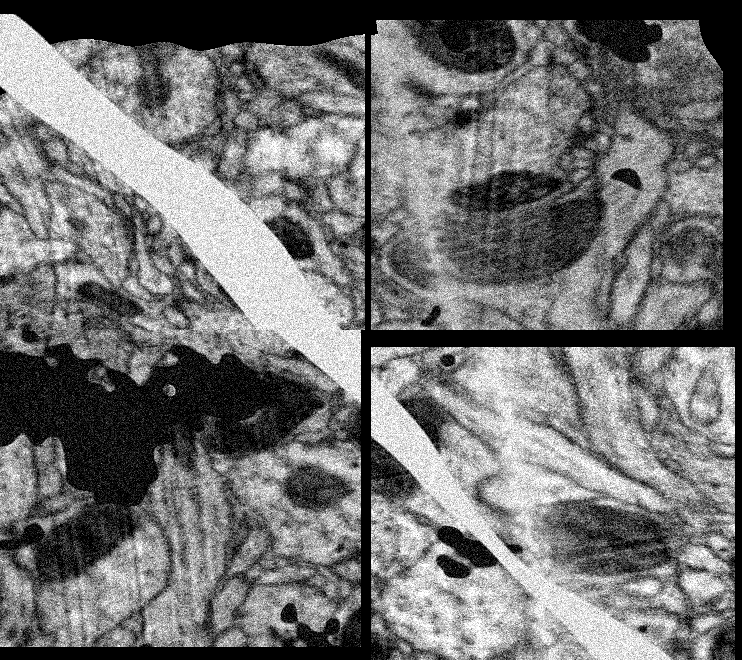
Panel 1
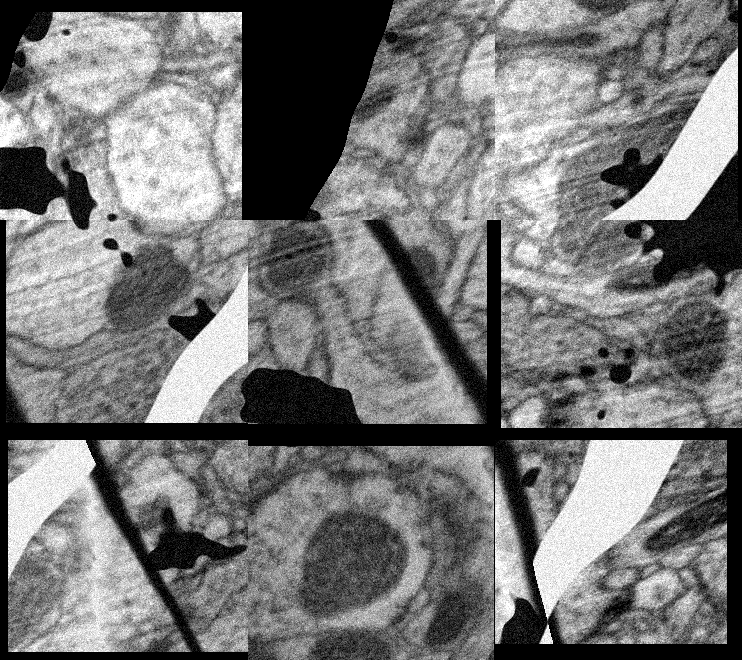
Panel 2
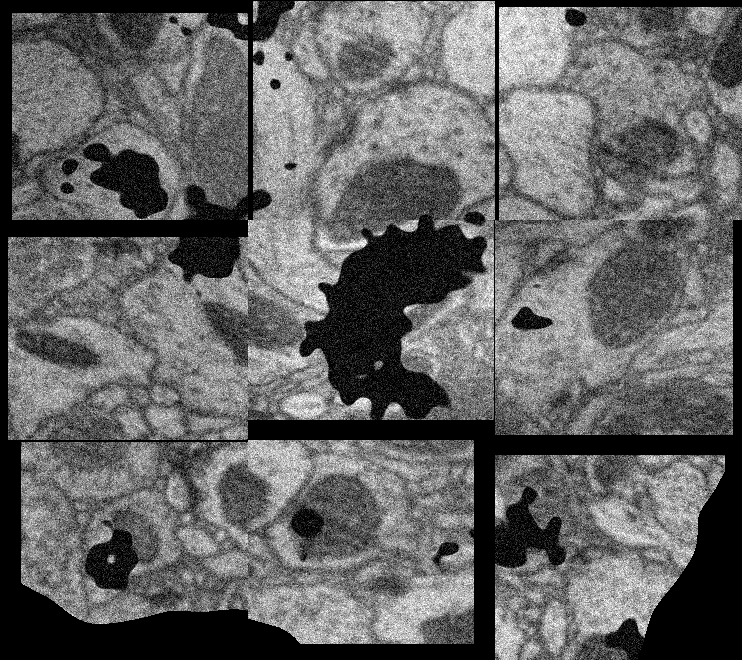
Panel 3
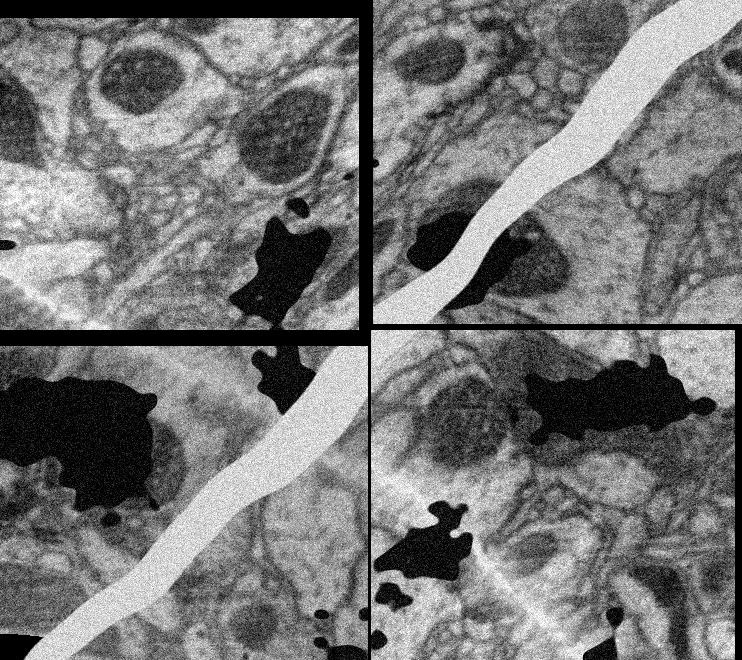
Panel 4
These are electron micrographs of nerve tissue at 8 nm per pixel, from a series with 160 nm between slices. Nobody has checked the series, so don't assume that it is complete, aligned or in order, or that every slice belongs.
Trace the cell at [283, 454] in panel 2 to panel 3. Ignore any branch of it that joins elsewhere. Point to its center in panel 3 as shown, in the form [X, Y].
[308, 54]

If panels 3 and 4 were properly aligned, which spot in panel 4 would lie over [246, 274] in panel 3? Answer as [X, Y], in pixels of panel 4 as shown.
[561, 347]

